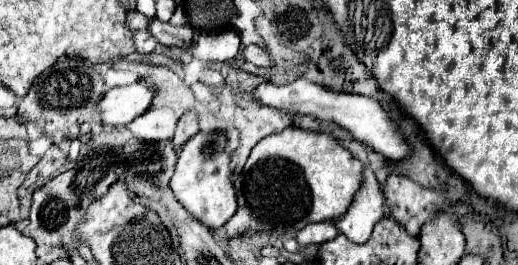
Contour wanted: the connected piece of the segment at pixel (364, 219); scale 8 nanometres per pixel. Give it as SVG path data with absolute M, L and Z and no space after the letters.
M366 162L362 172L362 186L356 192L348 212L338 220L334 220L334 226L338 228L338 232L344 232L344 236L350 238L352 242L364 244L370 238L370 230L374 228L374 224L380 218L384 218L382 206L384 206L384 196L380 184L370 164Z

